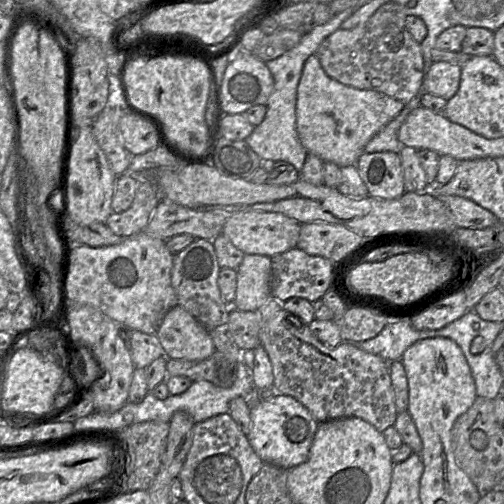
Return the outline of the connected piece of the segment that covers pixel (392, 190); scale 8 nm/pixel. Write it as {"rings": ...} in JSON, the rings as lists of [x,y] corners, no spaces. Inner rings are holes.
{"rings":[[[391,151],[364,152],[358,158],[356,166],[370,196],[395,199],[406,191],[399,153]]]}

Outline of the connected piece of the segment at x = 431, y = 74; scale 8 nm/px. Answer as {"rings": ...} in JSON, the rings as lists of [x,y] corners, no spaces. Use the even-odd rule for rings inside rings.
{"rings":[[[434,62],[424,76],[424,92],[448,101],[458,91],[461,80],[461,66],[448,62]]]}

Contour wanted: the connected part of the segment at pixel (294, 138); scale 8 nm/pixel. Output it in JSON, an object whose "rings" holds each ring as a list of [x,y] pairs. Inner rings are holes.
{"rings":[[[349,8],[334,15],[327,23],[315,27],[303,35],[301,41],[294,48],[276,59],[265,62],[273,76],[274,89],[266,103],[267,111],[264,120],[255,126],[253,132],[245,139],[246,143],[263,161],[288,162],[300,172],[301,177],[301,171],[308,154],[301,144],[296,130],[297,88],[303,66],[308,57],[317,52],[323,40],[340,29],[341,24],[356,10]]]}

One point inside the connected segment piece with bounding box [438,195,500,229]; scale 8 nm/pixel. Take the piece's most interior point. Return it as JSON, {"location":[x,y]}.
{"location":[468,214]}

